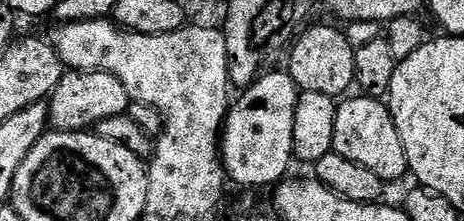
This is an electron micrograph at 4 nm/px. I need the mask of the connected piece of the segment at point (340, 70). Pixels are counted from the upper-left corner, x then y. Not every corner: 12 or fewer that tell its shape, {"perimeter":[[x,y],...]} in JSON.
{"perimeter":[[342,28],[296,36],[285,65],[304,93],[342,98],[356,46]]}

